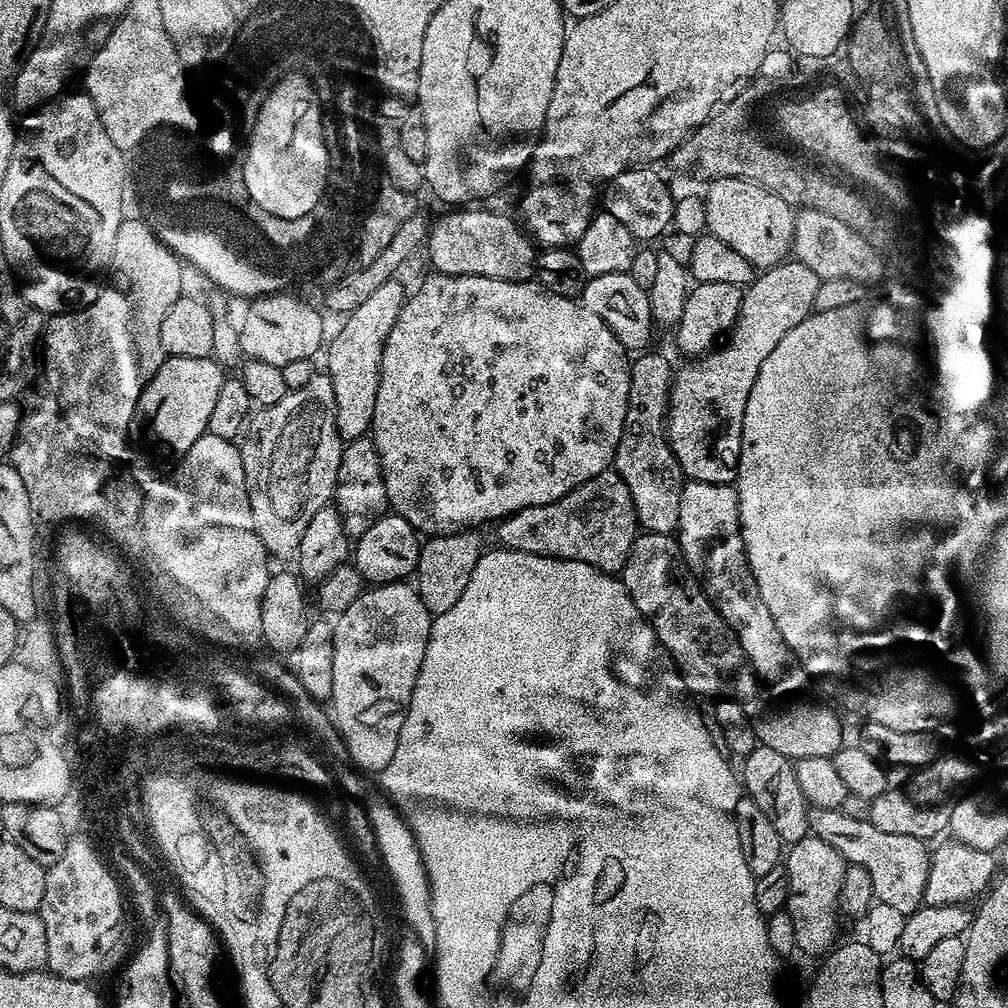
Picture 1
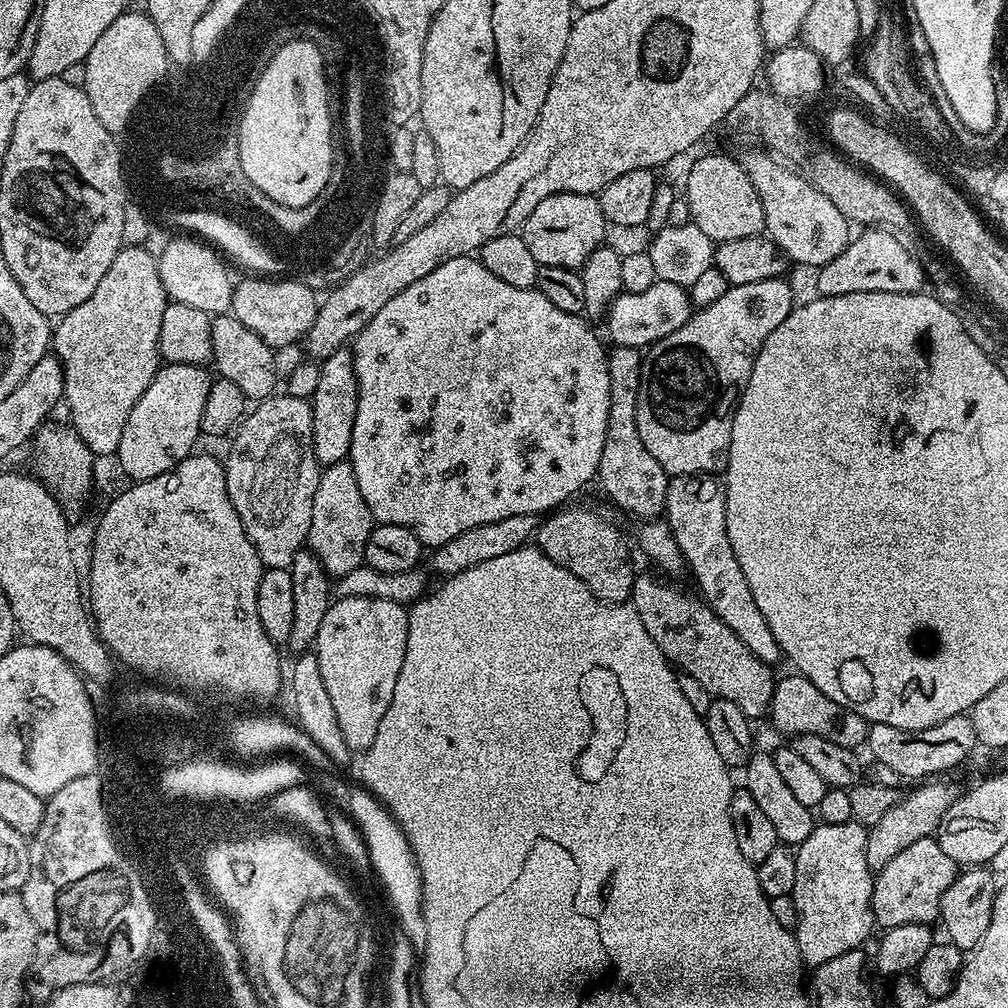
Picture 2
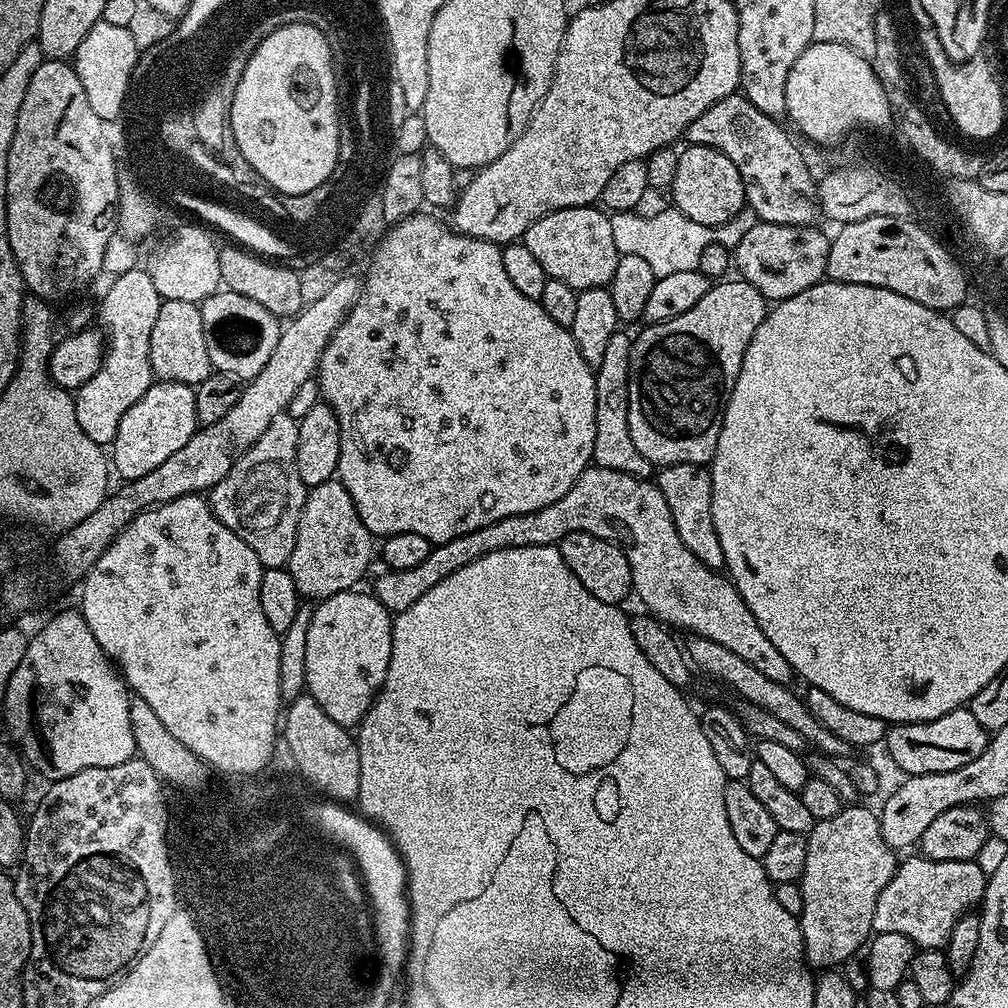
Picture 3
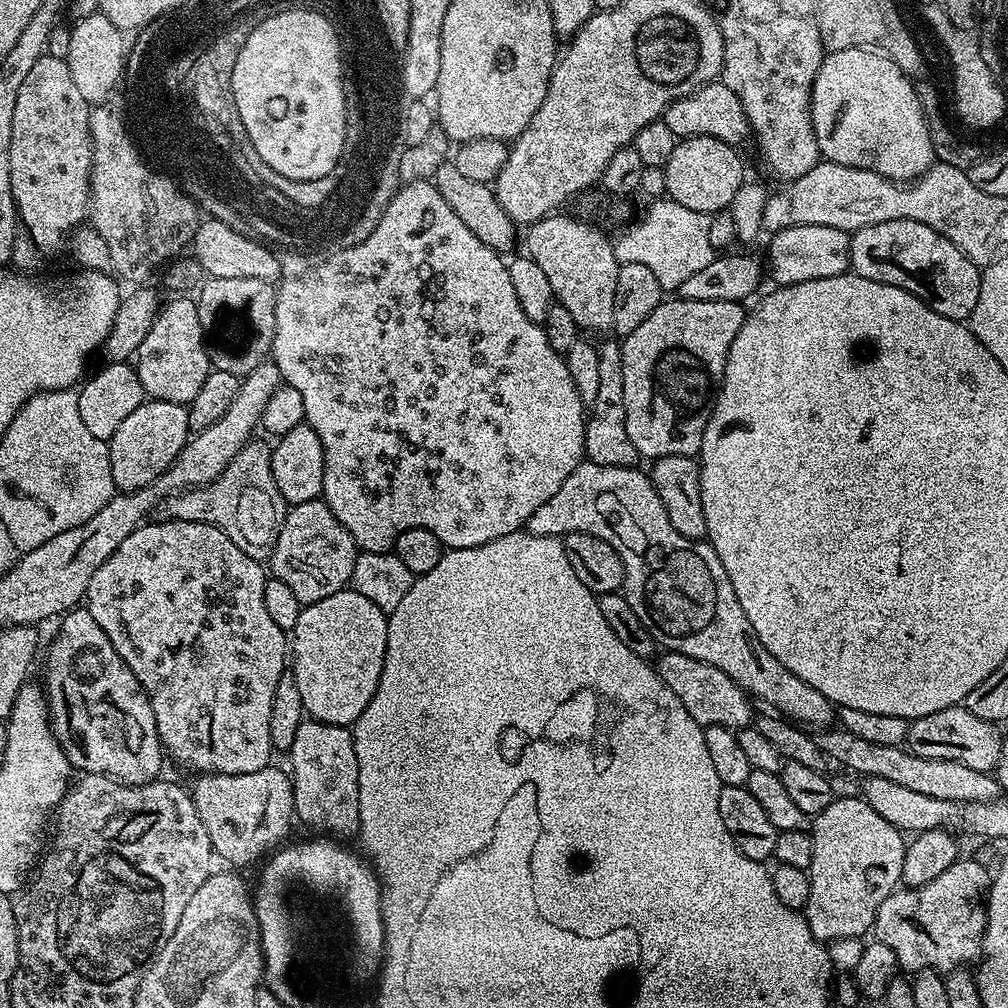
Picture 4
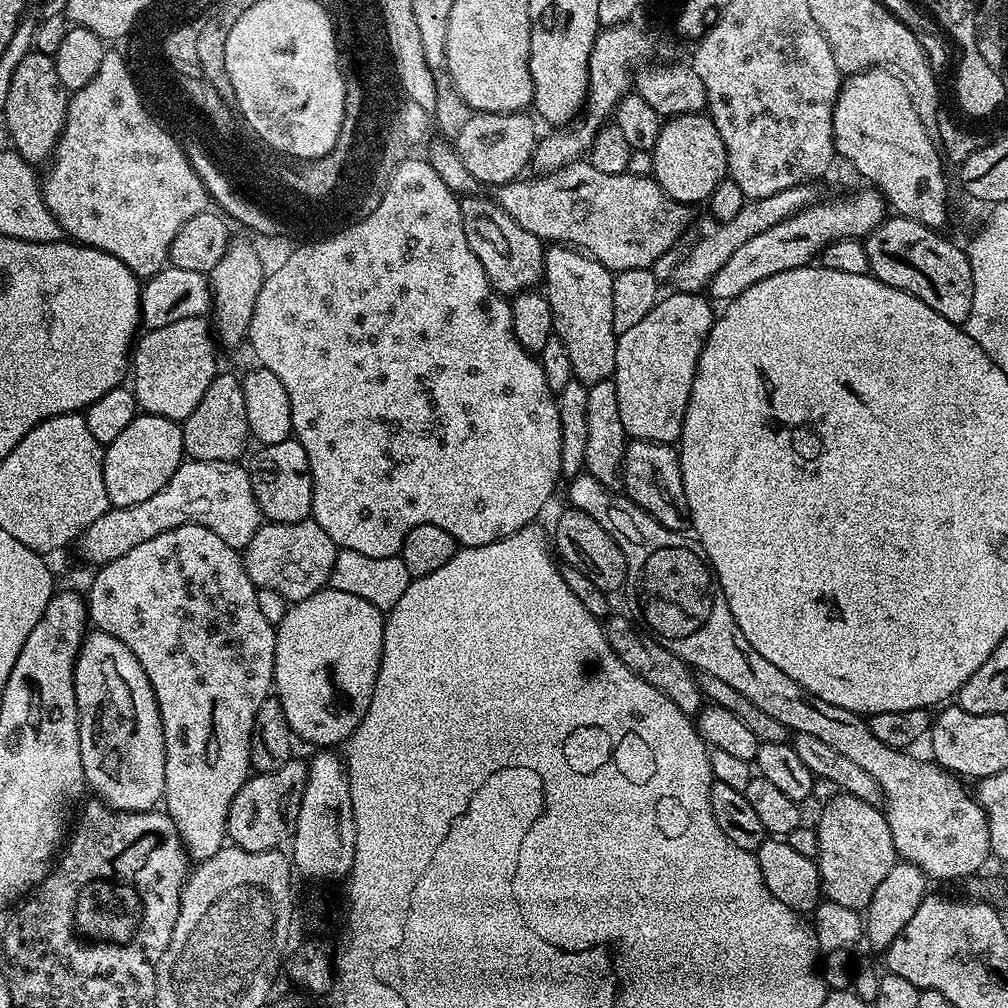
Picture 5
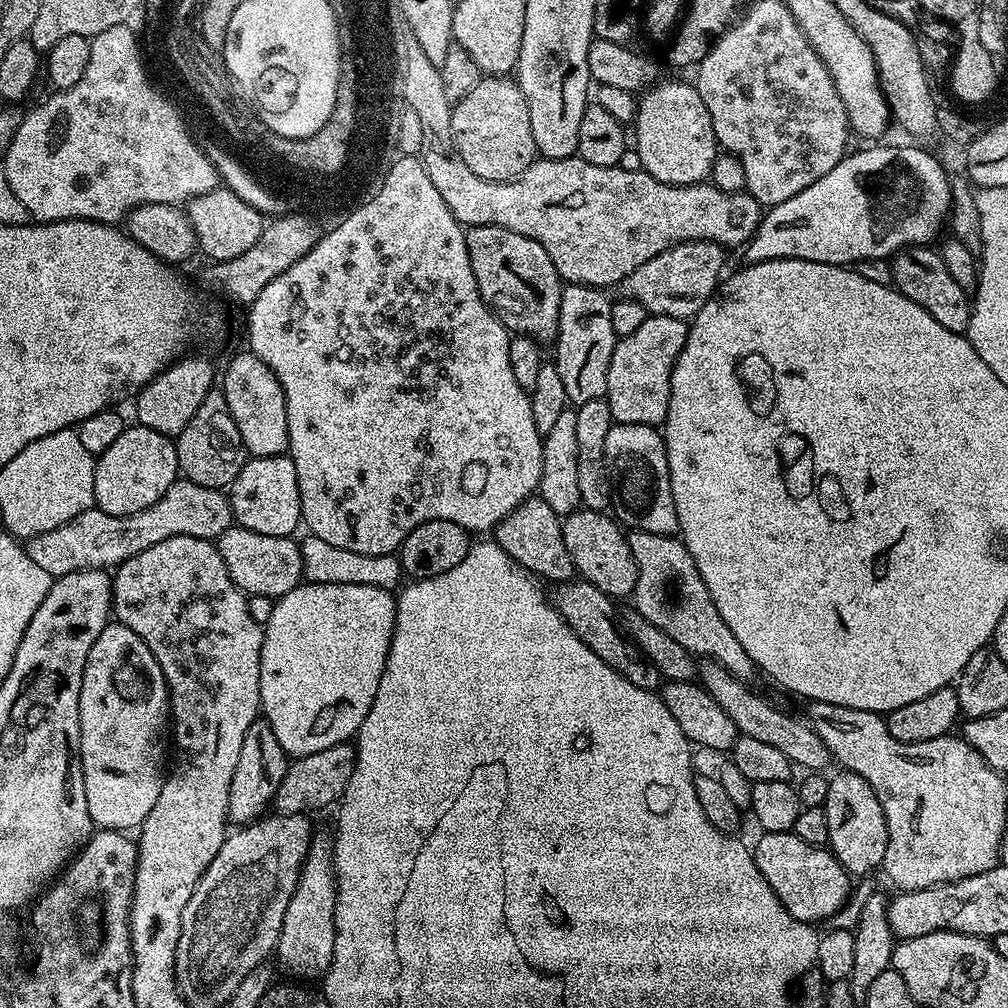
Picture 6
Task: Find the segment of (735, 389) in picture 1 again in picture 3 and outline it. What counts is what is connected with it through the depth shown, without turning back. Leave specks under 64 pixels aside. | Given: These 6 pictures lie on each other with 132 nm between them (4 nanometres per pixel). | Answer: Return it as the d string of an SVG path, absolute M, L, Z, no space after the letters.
M739 278L721 279L713 283L706 294L695 304L686 310L686 314L678 314L678 318L663 320L660 324L648 324L640 333L635 333L632 341L632 353L630 354L630 439L634 446L638 446L642 458L646 458L654 466L666 464L703 464L711 465L714 458L714 450L718 446L718 434L722 430L722 418L726 414L726 406L730 402L730 394L734 390L734 382L738 382L738 370L742 370L742 358L746 354L746 346L750 346L750 338L754 338L754 330L762 326L764 317L770 311L769 301L765 300L762 293L754 290L750 282Z

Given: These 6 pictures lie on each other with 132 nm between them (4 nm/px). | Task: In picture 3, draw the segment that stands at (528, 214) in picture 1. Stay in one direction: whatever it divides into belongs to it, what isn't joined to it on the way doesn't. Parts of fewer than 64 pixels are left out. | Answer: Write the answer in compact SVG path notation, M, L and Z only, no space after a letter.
M596 206L554 210L524 231L522 242L538 258L549 280L566 282L582 292L587 288L608 288L621 254L615 248L609 213Z

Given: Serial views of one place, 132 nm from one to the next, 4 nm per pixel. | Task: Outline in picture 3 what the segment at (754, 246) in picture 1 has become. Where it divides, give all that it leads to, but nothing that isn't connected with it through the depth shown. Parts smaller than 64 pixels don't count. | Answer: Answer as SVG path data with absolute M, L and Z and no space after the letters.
M688 144L679 153L678 166L670 187L674 208L700 222L702 226L716 230L719 224L728 224L740 211L745 211L744 179L738 174L738 166L718 150L710 146Z

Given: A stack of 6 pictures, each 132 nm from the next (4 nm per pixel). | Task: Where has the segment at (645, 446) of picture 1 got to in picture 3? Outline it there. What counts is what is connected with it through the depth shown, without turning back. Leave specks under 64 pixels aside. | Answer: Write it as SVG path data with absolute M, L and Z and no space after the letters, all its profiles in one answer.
M624 330L616 331L606 345L602 362L595 368L596 373L596 405L594 406L594 454L592 464L606 470L618 470L622 474L630 474L641 478L653 475L654 465L646 458L642 458L638 446L630 439L630 354L632 353L631 335L627 336Z

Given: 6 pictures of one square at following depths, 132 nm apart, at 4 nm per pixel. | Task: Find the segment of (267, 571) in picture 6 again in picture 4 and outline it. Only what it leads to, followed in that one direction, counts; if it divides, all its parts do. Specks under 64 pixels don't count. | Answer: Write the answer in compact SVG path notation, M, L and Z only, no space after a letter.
M323 499L294 504L287 511L283 513L276 533L276 545L270 557L271 575L290 586L301 606L345 591L354 574L358 553L350 530L346 530L346 526L334 518Z

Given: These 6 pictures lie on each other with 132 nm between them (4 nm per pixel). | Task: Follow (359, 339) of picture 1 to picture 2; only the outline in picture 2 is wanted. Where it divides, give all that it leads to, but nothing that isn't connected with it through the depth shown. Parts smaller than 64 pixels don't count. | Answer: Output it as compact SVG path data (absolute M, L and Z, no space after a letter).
M347 347L339 348L320 364L318 386L311 401L316 460L321 466L348 460L350 438L354 438L354 414L358 410L358 386L352 369L352 353Z

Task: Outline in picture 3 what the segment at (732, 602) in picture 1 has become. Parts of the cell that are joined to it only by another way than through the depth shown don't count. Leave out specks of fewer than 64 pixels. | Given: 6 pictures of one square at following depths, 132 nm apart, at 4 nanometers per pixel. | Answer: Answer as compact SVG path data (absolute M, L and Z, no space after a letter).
M666 464L655 473L654 483L662 490L666 506L670 506L670 518L674 518L678 538L686 542L686 550L690 550L698 562L717 570L723 569L722 542L718 542L718 530L714 530L711 471L703 464Z

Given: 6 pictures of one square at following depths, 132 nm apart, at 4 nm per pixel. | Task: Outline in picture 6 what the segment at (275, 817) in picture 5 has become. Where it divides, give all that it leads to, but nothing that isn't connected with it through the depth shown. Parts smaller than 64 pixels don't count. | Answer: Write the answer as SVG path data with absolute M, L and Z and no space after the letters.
M351 743L335 744L326 750L318 750L314 754L295 757L288 765L288 773L276 791L274 808L277 813L294 814L302 812L313 814L319 808L328 808L343 797L346 786L350 782L350 774L354 774L356 765L356 749Z

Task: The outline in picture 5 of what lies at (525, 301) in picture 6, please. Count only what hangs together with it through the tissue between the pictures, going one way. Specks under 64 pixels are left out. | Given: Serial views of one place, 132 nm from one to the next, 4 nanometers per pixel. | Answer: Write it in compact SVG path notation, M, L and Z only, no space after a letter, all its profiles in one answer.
M468 194L460 200L460 213L462 214L462 226L466 234L466 242L470 242L470 250L474 250L474 258L482 262L482 270L486 270L486 278L497 292L501 294L515 294L535 289L544 279L544 254L545 245L530 230L522 230L506 210L496 203L495 199L488 200L481 194Z

